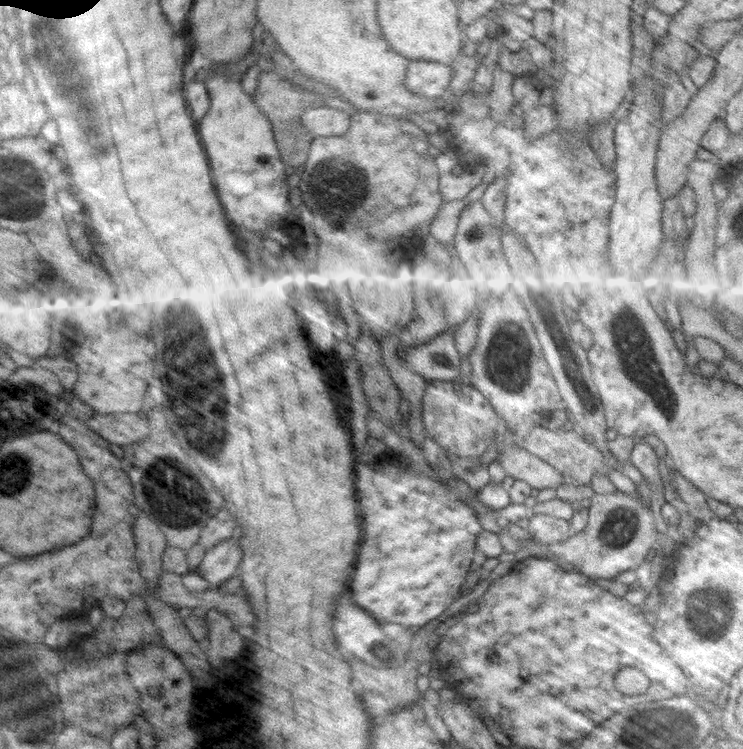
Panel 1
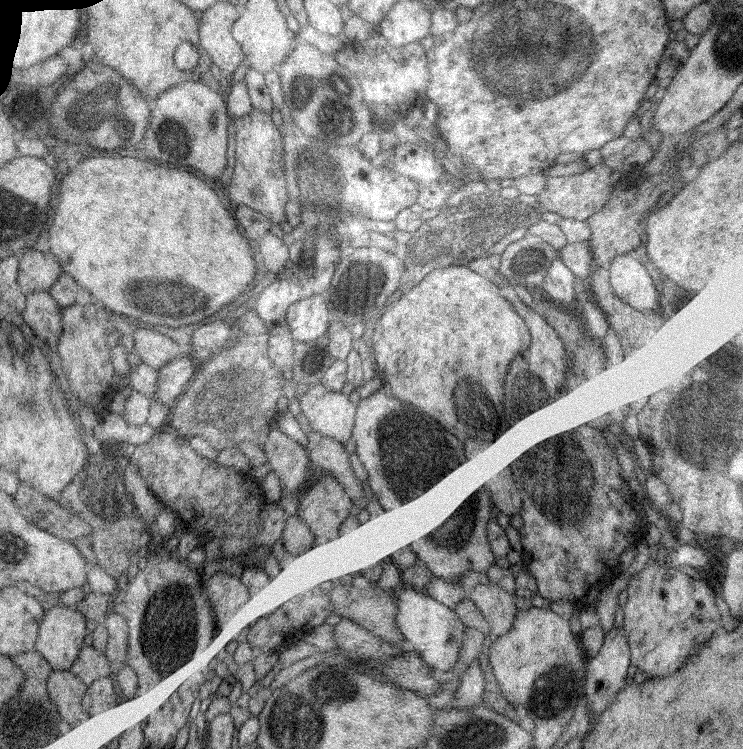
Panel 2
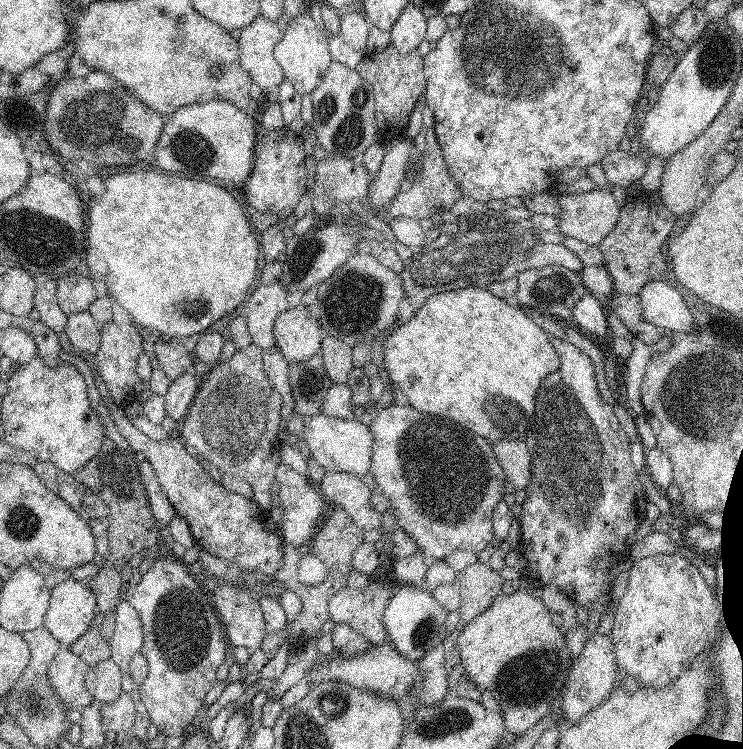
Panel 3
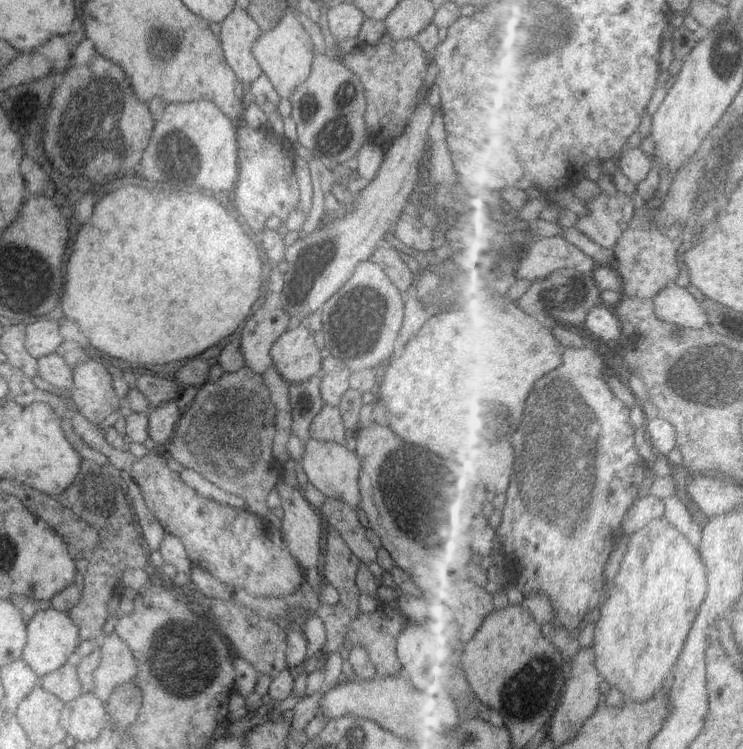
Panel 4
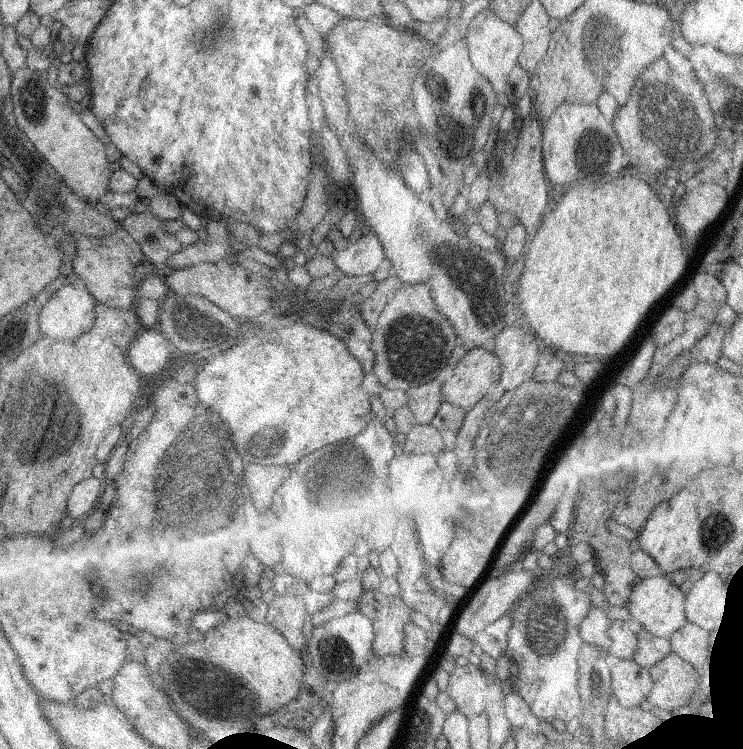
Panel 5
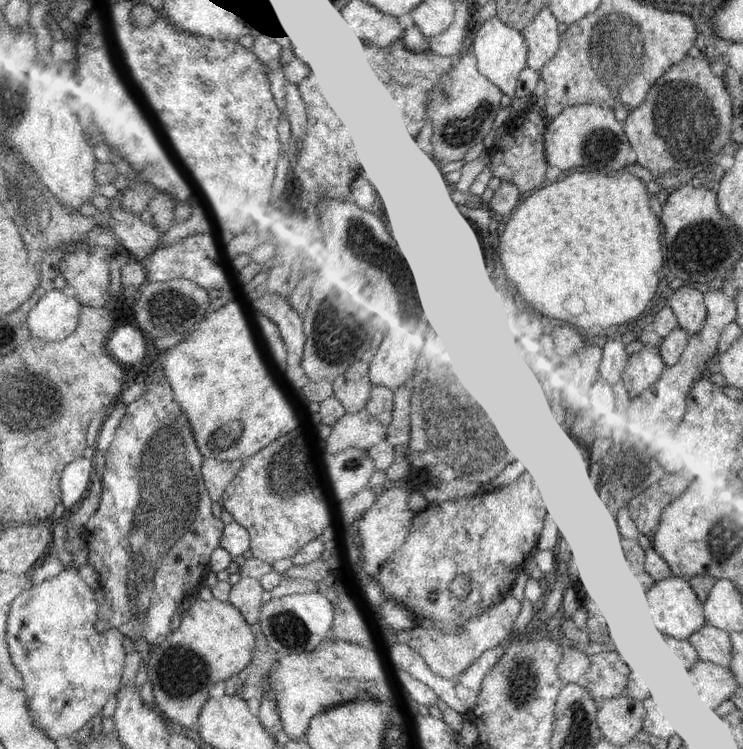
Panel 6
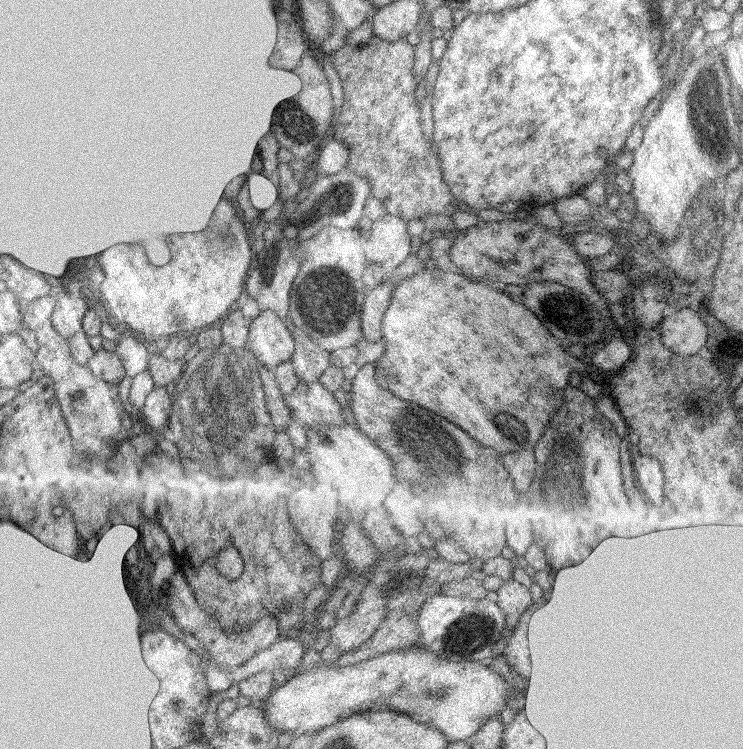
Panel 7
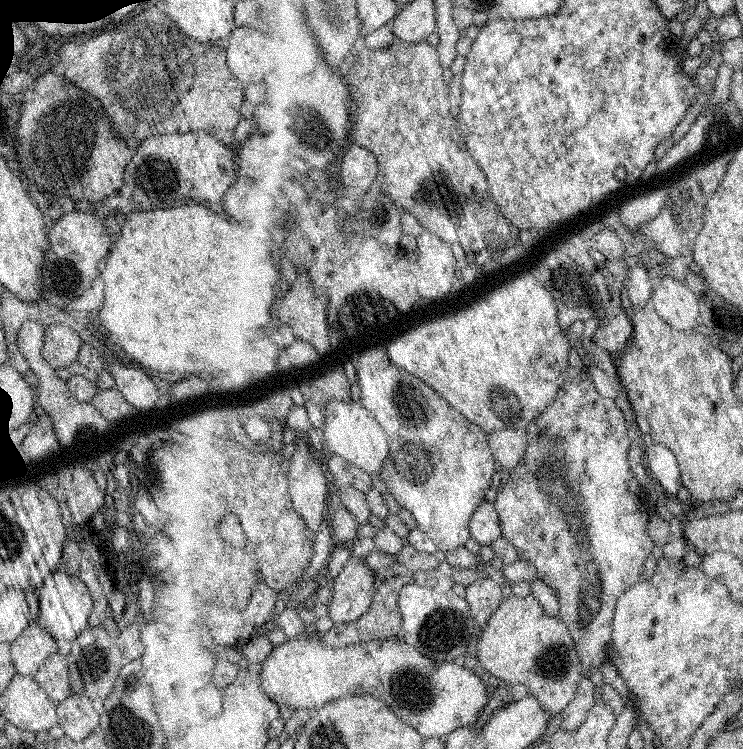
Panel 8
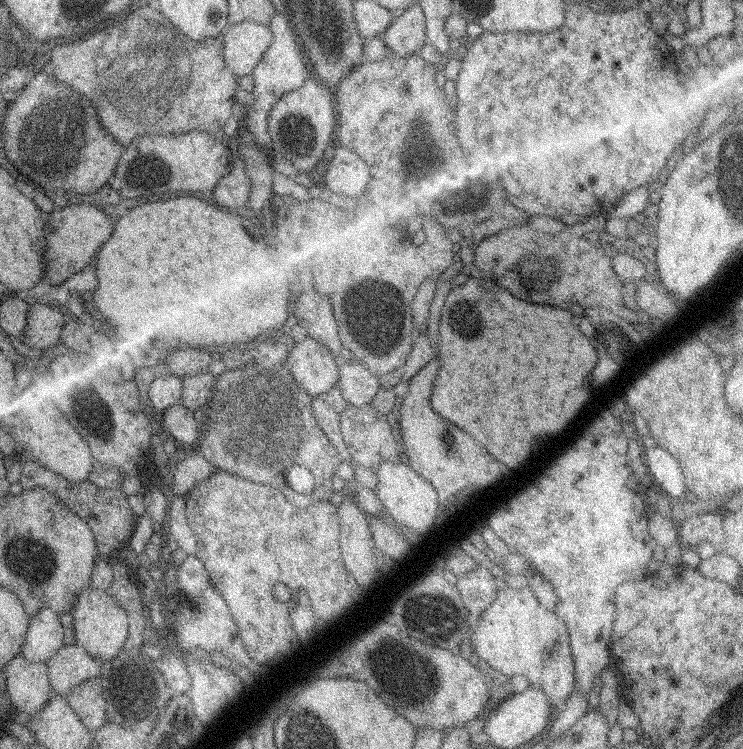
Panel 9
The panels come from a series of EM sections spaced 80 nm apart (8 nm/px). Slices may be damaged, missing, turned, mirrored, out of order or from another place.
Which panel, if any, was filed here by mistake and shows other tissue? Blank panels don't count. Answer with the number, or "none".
1

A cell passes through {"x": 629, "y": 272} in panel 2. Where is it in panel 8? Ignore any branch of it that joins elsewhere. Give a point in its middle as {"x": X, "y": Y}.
{"x": 674, "y": 303}

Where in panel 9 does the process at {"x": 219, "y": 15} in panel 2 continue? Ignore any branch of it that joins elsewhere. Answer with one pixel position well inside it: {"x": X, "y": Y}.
{"x": 246, "y": 43}

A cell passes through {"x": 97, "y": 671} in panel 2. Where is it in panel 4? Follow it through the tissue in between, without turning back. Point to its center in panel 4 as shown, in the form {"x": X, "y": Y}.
{"x": 63, "y": 683}

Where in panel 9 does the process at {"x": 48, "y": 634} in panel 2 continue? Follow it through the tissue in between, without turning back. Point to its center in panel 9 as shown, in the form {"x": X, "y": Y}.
{"x": 101, "y": 621}

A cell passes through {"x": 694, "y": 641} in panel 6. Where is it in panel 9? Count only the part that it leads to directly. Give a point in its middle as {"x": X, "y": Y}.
{"x": 74, "y": 664}

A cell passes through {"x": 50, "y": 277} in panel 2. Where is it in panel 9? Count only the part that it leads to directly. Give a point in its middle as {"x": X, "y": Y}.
{"x": 44, "y": 329}

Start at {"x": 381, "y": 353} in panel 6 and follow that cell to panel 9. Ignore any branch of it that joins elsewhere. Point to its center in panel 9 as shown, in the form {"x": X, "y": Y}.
{"x": 314, "y": 369}

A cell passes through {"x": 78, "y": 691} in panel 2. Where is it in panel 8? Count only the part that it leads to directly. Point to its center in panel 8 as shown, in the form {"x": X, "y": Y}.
{"x": 25, "y": 706}

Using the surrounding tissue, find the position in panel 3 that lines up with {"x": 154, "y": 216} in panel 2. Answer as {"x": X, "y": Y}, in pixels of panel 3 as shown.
{"x": 175, "y": 229}

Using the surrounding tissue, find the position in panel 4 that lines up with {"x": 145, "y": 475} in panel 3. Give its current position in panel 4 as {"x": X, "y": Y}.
{"x": 132, "y": 494}

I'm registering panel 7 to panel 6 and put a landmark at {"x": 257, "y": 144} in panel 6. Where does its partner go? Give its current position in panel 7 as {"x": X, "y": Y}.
{"x": 450, "y": 114}

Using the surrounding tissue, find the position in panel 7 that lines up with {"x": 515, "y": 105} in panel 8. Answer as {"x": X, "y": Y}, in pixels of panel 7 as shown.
{"x": 491, "y": 97}

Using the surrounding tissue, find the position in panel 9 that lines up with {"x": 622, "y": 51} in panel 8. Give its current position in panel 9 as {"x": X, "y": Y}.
{"x": 617, "y": 62}

